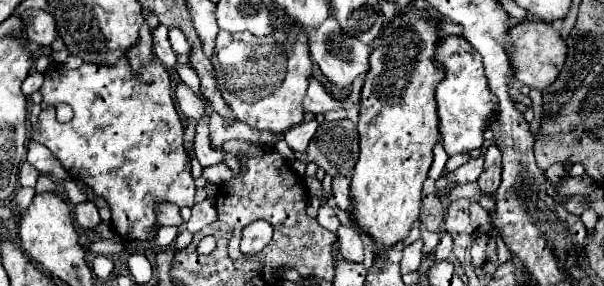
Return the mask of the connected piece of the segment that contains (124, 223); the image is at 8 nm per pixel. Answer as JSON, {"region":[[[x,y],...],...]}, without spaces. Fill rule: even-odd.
{"region":[[[120,59],[114,67],[82,63],[78,69],[50,63],[42,75],[44,83],[40,95],[48,109],[40,113],[40,131],[36,131],[32,139],[46,145],[70,177],[82,179],[96,195],[106,199],[112,211],[112,227],[124,241],[146,241],[156,237],[156,205],[174,203],[182,208],[195,204],[196,185],[190,173],[190,157],[182,147],[184,125],[170,95],[168,71],[158,61],[142,69],[136,79],[126,59]],[[60,103],[72,105],[74,117],[68,123],[56,119],[56,105]]]}

